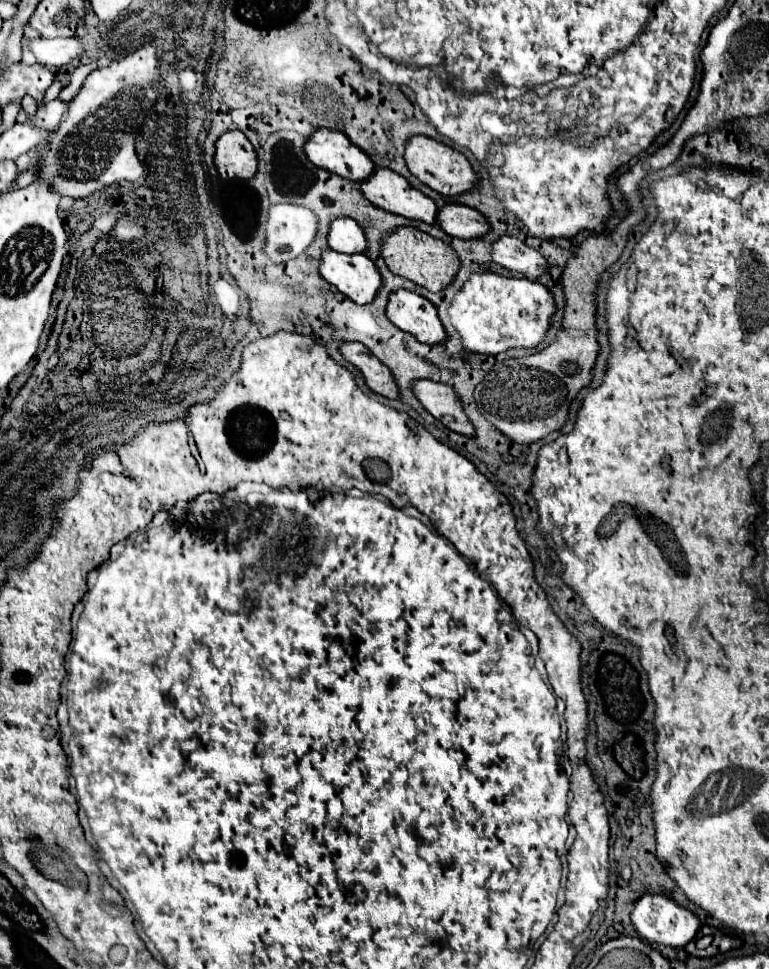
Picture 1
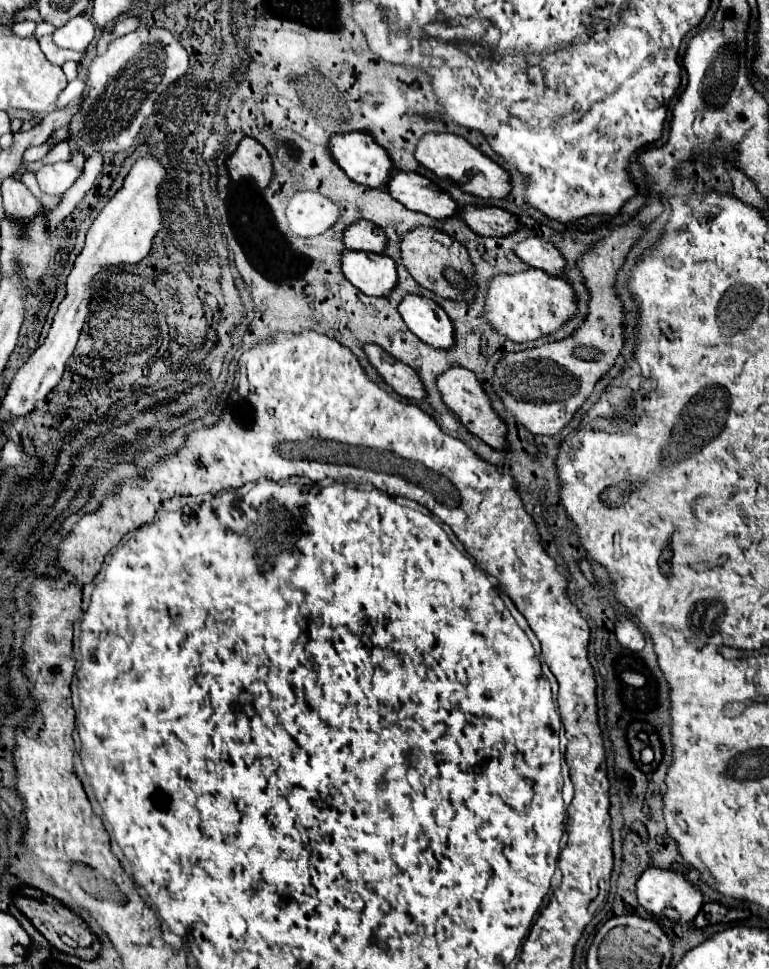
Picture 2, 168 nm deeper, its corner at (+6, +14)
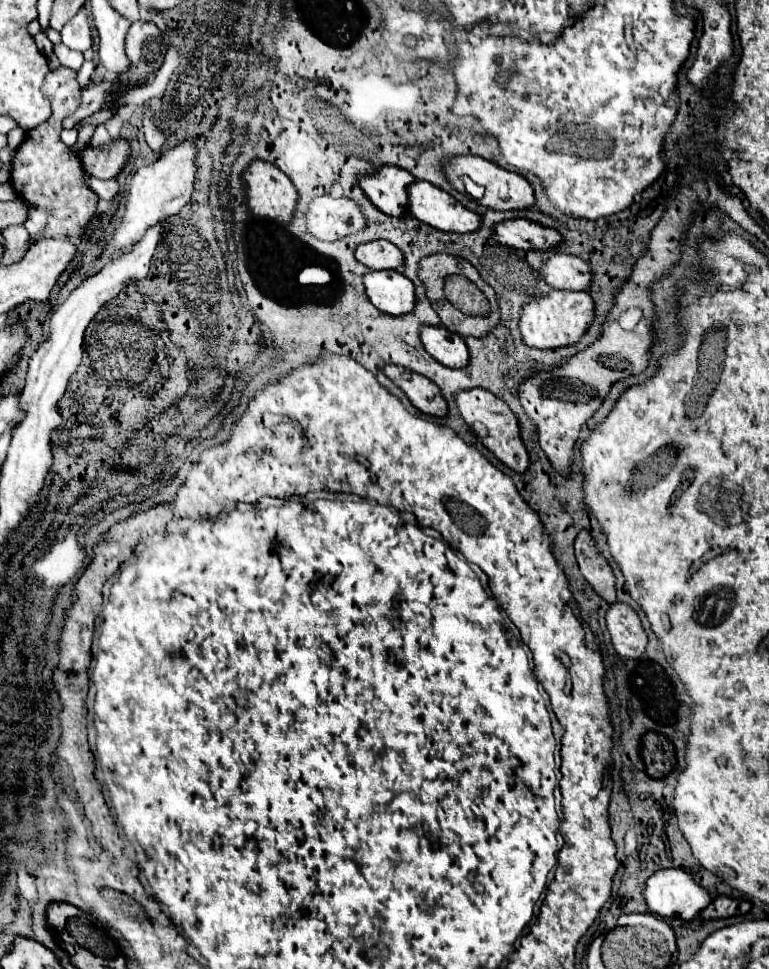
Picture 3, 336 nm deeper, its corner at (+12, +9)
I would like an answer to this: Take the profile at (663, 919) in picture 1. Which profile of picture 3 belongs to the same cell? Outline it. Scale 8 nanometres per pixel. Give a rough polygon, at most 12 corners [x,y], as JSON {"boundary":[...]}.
{"boundary":[[654,872],[642,894],[648,912],[692,920],[712,902],[690,874]]}

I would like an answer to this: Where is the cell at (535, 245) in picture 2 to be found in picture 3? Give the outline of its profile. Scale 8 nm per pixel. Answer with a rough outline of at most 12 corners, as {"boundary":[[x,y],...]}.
{"boundary":[[550,254],[542,278],[558,290],[588,290],[590,266]]}

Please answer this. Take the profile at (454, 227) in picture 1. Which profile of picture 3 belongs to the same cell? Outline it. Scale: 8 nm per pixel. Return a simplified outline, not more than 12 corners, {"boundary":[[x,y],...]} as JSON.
{"boundary":[[516,218],[494,226],[494,240],[520,250],[548,250],[560,234]]}

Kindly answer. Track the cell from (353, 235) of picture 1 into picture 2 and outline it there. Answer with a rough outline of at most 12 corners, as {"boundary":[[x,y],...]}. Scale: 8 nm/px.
{"boundary":[[356,221],[344,233],[350,251],[384,253],[386,233],[370,221]]}

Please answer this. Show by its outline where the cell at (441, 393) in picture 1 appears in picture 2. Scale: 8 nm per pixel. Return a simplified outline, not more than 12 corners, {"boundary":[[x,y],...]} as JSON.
{"boundary":[[476,375],[438,377],[444,403],[492,449],[508,449],[506,423]]}

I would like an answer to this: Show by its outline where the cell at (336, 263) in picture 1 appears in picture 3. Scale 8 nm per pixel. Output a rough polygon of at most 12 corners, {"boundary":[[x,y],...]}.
{"boundary":[[368,270],[368,300],[386,314],[414,308],[414,284],[396,270]]}

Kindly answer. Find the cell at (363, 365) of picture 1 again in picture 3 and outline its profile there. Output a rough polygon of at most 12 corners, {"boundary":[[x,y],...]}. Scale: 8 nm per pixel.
{"boundary":[[404,366],[384,374],[420,412],[446,414],[446,402],[426,376]]}

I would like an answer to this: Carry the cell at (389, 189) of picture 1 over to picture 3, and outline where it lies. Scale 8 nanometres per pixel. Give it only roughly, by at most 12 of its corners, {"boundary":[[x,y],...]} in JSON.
{"boundary":[[430,182],[408,186],[412,218],[442,232],[472,232],[480,216]]}

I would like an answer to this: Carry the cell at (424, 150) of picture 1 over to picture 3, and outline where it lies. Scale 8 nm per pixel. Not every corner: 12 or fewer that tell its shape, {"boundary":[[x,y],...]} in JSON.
{"boundary":[[472,154],[450,156],[442,174],[462,192],[466,174],[484,186],[480,206],[518,210],[534,206],[520,174]]}

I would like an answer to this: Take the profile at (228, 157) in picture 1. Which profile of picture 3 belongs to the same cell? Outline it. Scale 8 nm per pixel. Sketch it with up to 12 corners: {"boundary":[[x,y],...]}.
{"boundary":[[274,164],[242,172],[250,210],[288,222],[296,188]]}

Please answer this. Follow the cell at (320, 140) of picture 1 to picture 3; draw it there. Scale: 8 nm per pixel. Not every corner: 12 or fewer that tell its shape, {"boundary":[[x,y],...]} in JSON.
{"boundary":[[380,166],[358,182],[378,210],[406,216],[410,172]]}

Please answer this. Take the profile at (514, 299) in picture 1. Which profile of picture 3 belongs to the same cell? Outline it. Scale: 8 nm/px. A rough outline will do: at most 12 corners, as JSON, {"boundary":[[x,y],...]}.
{"boundary":[[550,290],[520,308],[522,342],[576,344],[594,320],[588,292]]}

